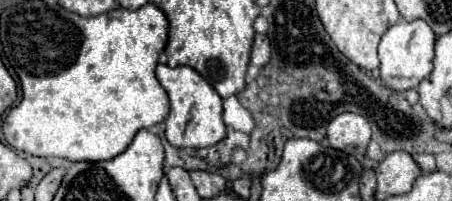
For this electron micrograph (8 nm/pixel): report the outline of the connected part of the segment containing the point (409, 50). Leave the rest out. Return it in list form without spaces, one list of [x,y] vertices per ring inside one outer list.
[[[400,19],[396,25],[392,25],[380,41],[378,47],[378,57],[380,57],[380,79],[384,85],[392,91],[408,91],[414,89],[422,79],[426,79],[432,73],[432,59],[434,59],[434,41],[436,35],[424,23],[422,19],[418,21],[404,21]]]

